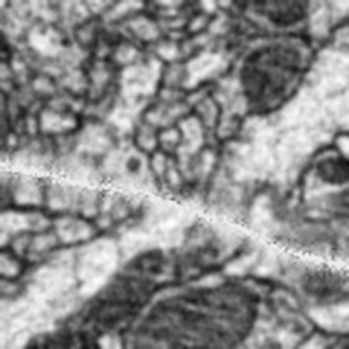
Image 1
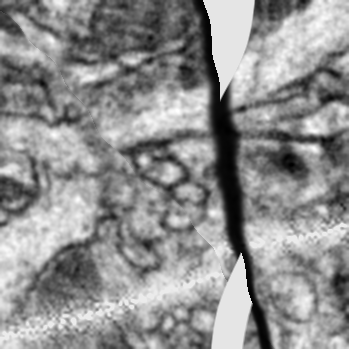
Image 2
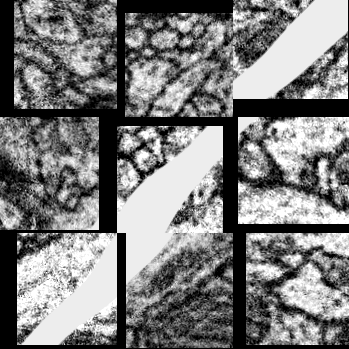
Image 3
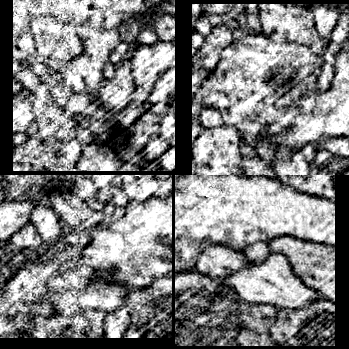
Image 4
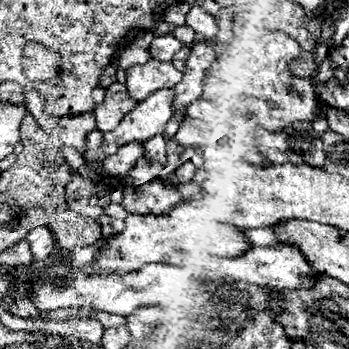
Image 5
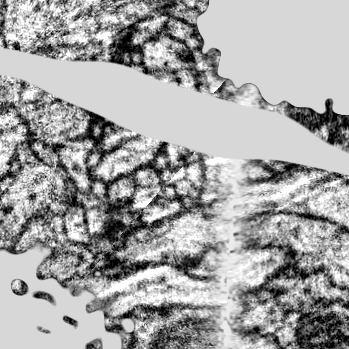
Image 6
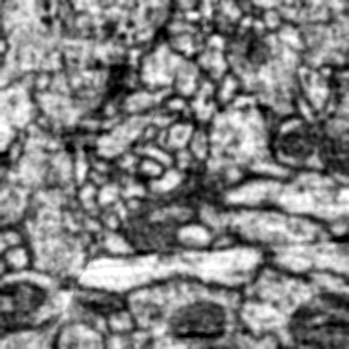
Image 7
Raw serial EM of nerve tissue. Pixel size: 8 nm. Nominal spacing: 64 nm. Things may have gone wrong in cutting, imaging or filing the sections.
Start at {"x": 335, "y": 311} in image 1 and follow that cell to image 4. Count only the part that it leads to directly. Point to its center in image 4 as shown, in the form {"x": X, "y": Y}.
{"x": 273, "y": 283}

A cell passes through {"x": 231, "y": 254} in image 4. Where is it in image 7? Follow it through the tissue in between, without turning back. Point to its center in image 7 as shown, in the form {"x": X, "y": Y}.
{"x": 191, "y": 235}

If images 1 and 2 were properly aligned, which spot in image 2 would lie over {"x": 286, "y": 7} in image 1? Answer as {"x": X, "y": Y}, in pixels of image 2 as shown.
{"x": 70, "y": 338}

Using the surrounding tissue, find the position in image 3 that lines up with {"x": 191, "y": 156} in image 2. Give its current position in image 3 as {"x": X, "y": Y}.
{"x": 126, "y": 172}

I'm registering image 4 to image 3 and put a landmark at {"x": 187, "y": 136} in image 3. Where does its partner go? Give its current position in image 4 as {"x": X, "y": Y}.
{"x": 213, "y": 139}

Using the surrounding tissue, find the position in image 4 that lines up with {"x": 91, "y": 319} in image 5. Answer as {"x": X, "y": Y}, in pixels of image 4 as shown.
{"x": 93, "y": 305}

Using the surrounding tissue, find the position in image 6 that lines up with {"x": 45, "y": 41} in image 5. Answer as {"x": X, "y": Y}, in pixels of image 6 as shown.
{"x": 52, "y": 33}

